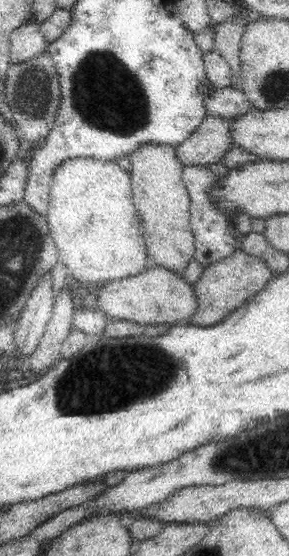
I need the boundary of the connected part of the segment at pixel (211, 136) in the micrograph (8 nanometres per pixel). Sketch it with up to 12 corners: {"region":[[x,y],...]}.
{"region":[[208,114],[175,147],[184,166],[219,164],[233,119]]}

